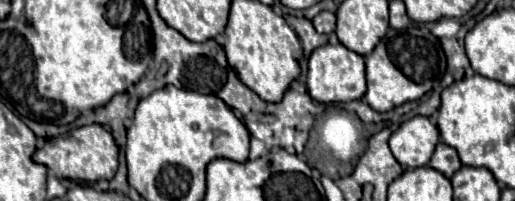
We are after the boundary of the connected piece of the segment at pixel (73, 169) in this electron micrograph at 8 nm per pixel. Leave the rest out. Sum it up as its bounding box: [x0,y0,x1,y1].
[32,124,118,182]

